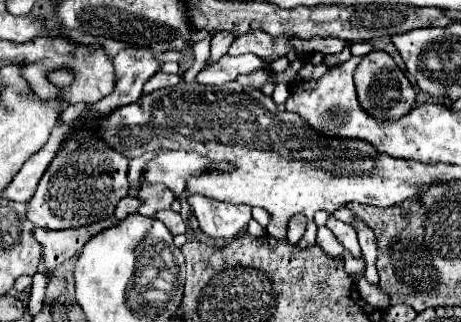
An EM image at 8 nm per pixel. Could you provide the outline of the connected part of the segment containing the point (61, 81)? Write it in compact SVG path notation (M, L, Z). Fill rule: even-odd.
M55 69L49 73L49 81L57 87L69 87L73 83L73 71L71 69Z

